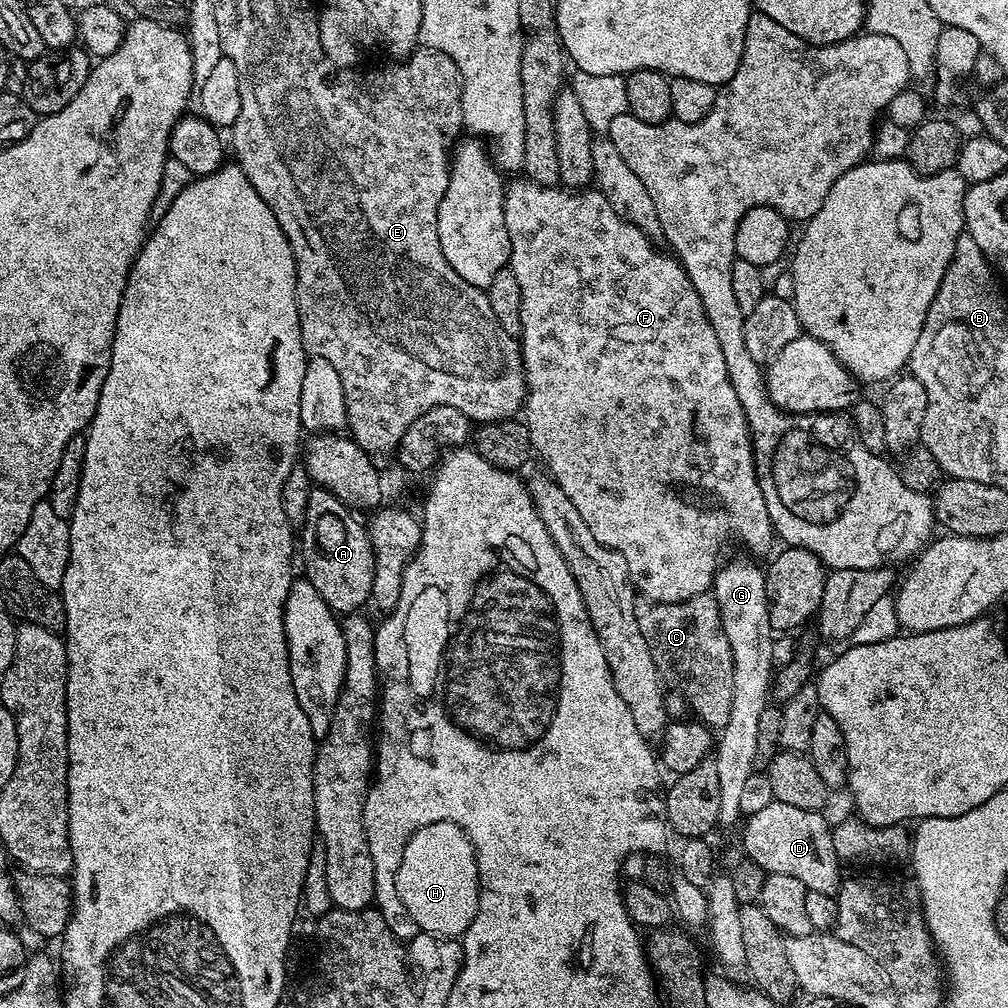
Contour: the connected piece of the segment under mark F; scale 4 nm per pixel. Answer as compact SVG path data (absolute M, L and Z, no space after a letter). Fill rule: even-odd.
M527 178L519 179L514 181L513 184L511 181L504 189L504 213L506 214L506 230L510 234L510 246L512 247L508 255L508 263L514 278L518 278L518 288L522 290L522 330L518 334L520 353L524 359L524 383L526 385L522 423L530 434L533 453L537 457L541 456L544 459L544 464L548 467L545 468L547 475L556 481L556 485L564 491L566 498L570 498L570 502L574 502L574 510L578 510L578 514L582 514L586 526L590 526L590 534L594 534L594 538L598 538L600 544L613 548L615 552L622 554L622 558L626 558L628 575L631 576L637 593L645 601L653 604L673 604L674 602L682 602L686 598L703 596L711 589L712 580L716 577L716 570L722 564L720 555L723 554L724 547L731 540L737 540L738 543L745 544L752 552L764 552L771 546L772 540L774 541L774 522L770 518L766 506L764 484L756 472L756 457L752 450L752 434L748 431L748 423L746 422L746 414L742 410L742 402L738 402L738 394L734 394L734 386L726 374L726 358L722 358L722 346L718 346L718 338L714 335L714 326L710 326L710 322L702 310L702 302L675 255L669 254L667 251L664 251L665 253L659 252L656 249L659 247L648 239L646 233L638 226L634 226L621 218L614 210L614 206L610 206L610 202L606 202L606 198L601 192L595 190L569 190L563 186L533 184Z

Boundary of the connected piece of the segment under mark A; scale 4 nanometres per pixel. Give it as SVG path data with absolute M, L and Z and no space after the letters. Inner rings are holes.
M313 487L306 505L305 522L298 536L298 556L304 559L303 575L322 594L326 606L330 606L337 614L352 614L372 599L372 583L374 582L374 550L368 537L368 529L359 524L351 516L349 505L345 504L334 493L323 487Z

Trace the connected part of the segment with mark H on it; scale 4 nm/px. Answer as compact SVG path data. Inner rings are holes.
M434 822L408 837L395 876L396 897L423 933L458 938L469 928L480 901L476 854L457 824Z

